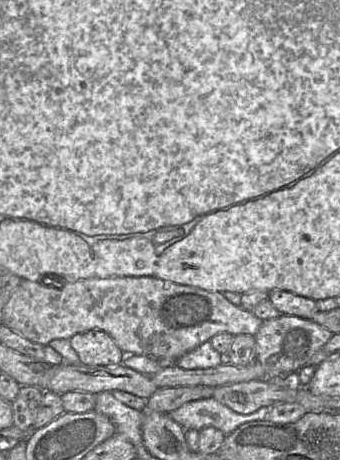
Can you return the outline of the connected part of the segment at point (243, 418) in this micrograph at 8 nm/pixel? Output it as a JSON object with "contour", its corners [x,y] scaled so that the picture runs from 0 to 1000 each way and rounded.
{"contour":[[[618,863],[547,874],[497,904],[541,935],[632,928],[671,946],[726,917],[782,913],[797,889],[800,883],[776,883],[735,900],[703,900]]]}

